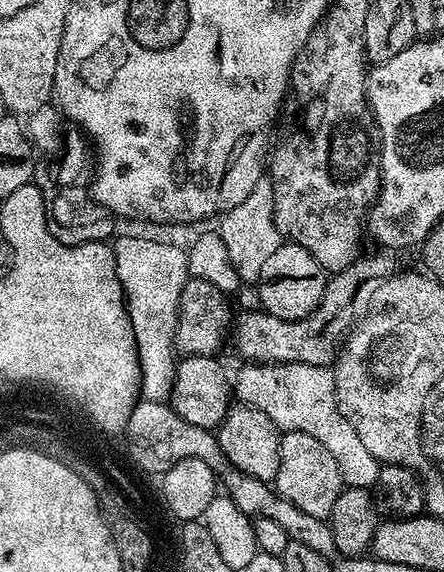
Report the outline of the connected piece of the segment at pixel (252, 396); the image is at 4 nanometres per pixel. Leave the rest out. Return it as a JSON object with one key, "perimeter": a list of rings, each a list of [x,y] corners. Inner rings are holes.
{"perimeter":[[[252,362],[246,363],[244,367],[245,369],[235,376],[235,396],[240,403],[250,404],[255,410],[263,410],[263,414],[267,414],[267,418],[271,418],[271,422],[275,422],[282,433],[311,434],[311,438],[323,442],[323,447],[330,452],[331,458],[335,458],[335,463],[339,466],[339,474],[344,487],[372,489],[381,464],[375,458],[375,454],[371,454],[371,450],[363,446],[359,434],[355,434],[355,426],[351,426],[351,422],[347,422],[347,418],[339,410],[332,367],[311,364],[254,364]]]}

